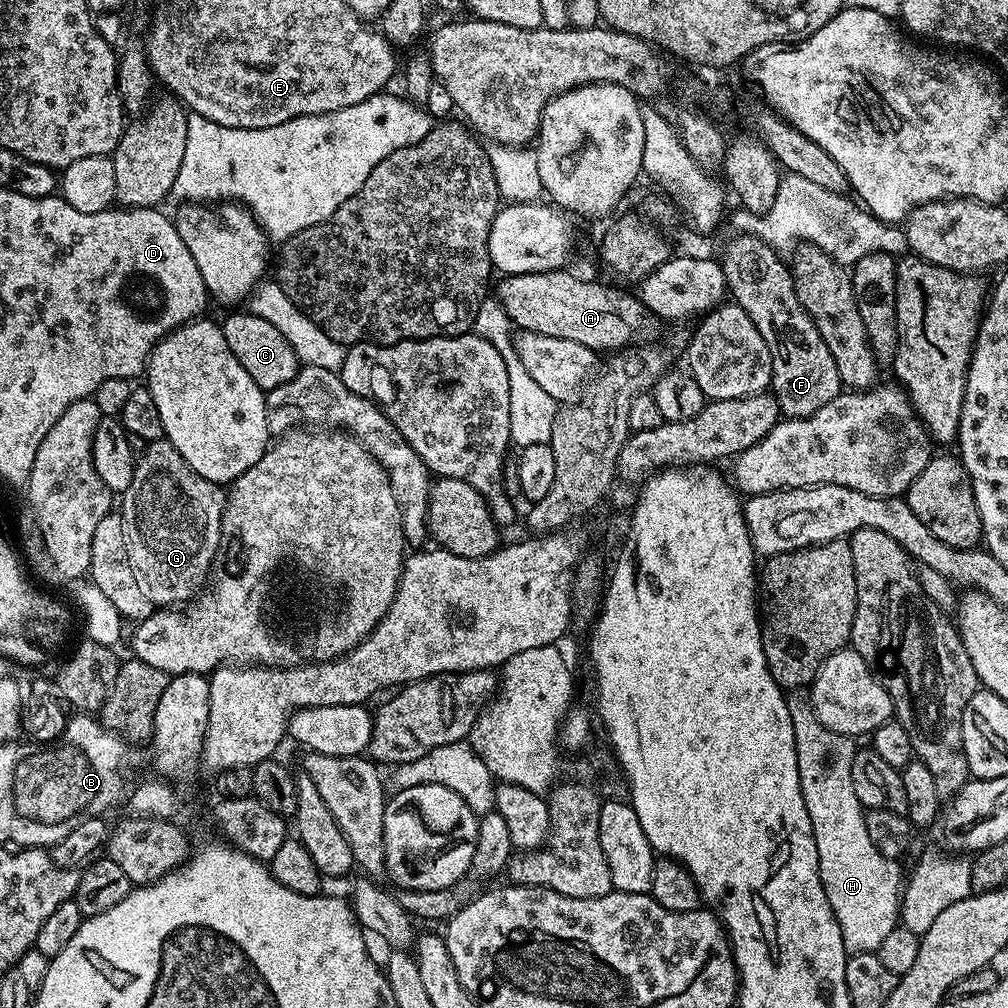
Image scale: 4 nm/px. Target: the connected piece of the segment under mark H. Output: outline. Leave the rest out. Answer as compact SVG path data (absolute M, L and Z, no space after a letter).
M800 694L787 697L790 718L794 722L794 742L798 750L798 774L802 786L802 798L806 802L806 810L810 814L810 826L814 830L814 842L818 846L818 870L822 878L822 886L826 890L826 898L830 902L830 910L834 910L834 918L838 918L838 926L842 930L844 948L850 954L858 952L875 952L882 942L898 926L896 915L900 912L900 868L896 860L888 860L875 849L874 843L866 832L864 816L866 809L858 802L858 794L854 794L854 782L850 782L850 766L858 744L853 737L839 736L832 732L814 714L811 703Z

